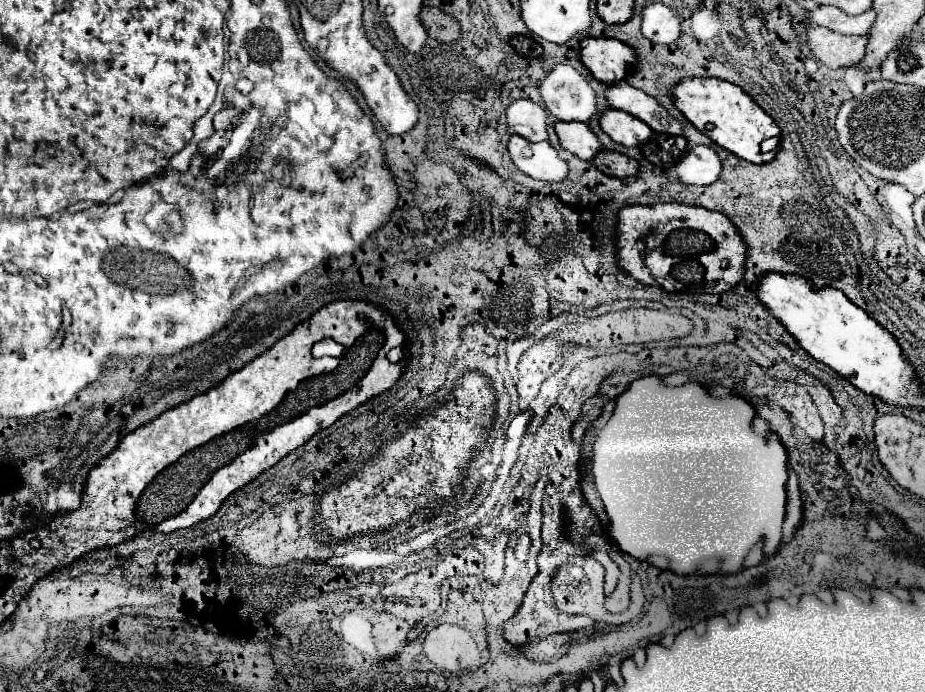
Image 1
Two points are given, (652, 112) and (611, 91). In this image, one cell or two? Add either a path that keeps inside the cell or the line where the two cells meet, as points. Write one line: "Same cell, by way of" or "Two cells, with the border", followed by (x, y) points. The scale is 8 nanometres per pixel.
Same cell, by way of (633, 98)

